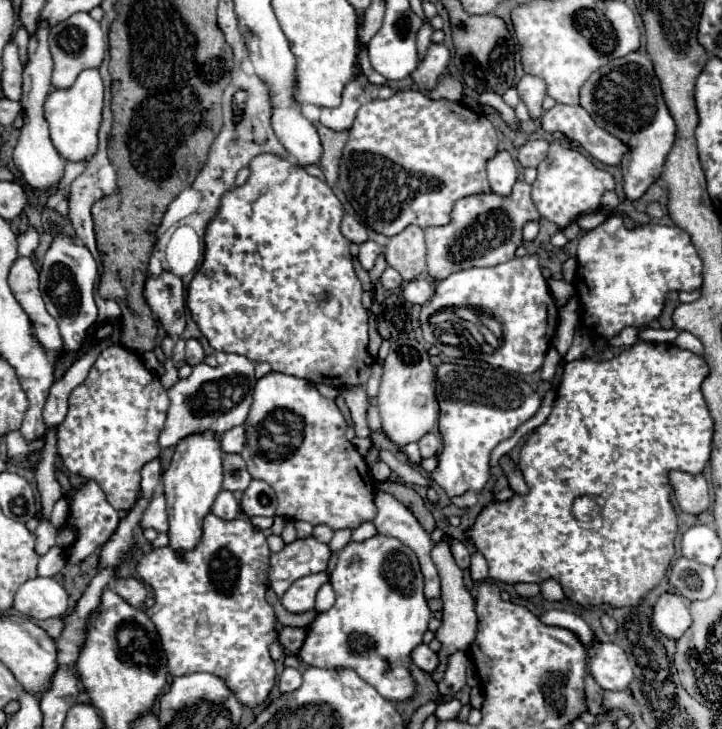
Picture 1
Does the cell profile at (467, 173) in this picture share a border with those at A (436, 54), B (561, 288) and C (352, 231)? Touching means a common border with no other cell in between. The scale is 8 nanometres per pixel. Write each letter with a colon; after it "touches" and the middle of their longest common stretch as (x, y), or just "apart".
A: touches (420, 89)
B: apart
C: touches (363, 223)

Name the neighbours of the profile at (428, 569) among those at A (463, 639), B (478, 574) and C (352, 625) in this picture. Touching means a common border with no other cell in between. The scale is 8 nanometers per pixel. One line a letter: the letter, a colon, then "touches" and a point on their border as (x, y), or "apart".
A: touches (436, 569)
B: apart
C: touches (416, 556)

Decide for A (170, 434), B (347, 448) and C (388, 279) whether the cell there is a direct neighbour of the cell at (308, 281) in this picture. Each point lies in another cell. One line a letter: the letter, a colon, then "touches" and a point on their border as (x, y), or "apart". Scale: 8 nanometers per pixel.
A: touches (243, 355)
B: touches (294, 376)
C: apart

